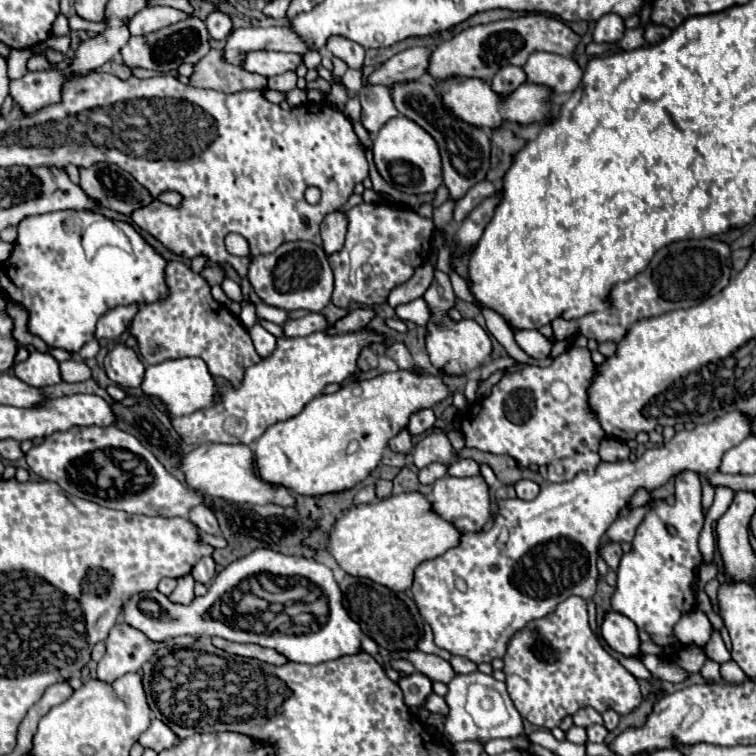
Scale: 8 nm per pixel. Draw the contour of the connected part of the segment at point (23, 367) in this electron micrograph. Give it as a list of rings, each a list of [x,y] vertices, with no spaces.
[[[33,352],[25,362],[15,364],[13,368],[15,376],[19,380],[23,380],[29,386],[53,386],[61,382],[61,372],[59,372],[59,364],[53,356],[49,354],[41,354],[41,352]]]

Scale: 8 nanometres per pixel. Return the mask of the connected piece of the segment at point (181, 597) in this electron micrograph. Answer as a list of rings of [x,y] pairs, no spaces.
[[[183,576],[177,580],[177,588],[171,592],[169,600],[173,602],[179,602],[179,604],[189,604],[195,594],[193,594],[193,586],[195,586],[195,580],[191,576]]]

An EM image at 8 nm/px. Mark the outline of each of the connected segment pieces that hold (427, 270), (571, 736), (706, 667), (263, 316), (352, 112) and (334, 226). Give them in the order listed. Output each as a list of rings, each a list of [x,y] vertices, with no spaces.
[[[425,262],[421,268],[417,268],[417,272],[405,284],[401,284],[401,286],[393,288],[393,292],[389,292],[387,302],[393,308],[397,308],[401,304],[409,304],[415,298],[421,298],[433,282],[433,272],[435,272],[435,266],[431,262]]]
[[[571,726],[571,728],[567,730],[567,740],[573,742],[573,744],[585,744],[585,742],[587,742],[587,732],[585,732],[585,728]]]
[[[707,657],[700,673],[708,682],[719,683],[722,679],[719,669],[719,664]]]
[[[257,304],[257,320],[269,320],[269,322],[275,322],[275,324],[283,324],[287,320],[287,312],[281,310],[281,308],[275,308],[275,306],[267,306],[267,304]]]
[[[351,94],[351,96],[349,96],[349,102],[347,102],[347,106],[345,106],[345,114],[347,114],[353,122],[359,122],[359,112],[361,112],[359,98],[357,98],[357,94]]]
[[[341,210],[329,212],[321,222],[321,238],[323,238],[323,250],[327,254],[333,254],[343,248],[347,232],[347,214]]]

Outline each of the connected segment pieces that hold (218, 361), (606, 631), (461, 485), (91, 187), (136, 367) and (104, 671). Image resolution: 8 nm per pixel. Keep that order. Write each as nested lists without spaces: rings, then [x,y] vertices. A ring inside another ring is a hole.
[[[181,260],[169,262],[165,276],[169,280],[169,296],[165,302],[141,306],[129,328],[131,336],[137,340],[141,360],[147,366],[153,366],[177,358],[203,358],[215,378],[225,378],[233,386],[241,384],[245,368],[263,360],[257,354],[247,328],[233,312],[213,300],[209,282],[189,264]]]
[[[609,612],[601,624],[601,634],[609,648],[623,654],[625,658],[639,660],[643,656],[639,630],[627,616],[619,612]]]
[[[445,476],[433,484],[433,508],[435,512],[455,524],[461,532],[481,532],[481,528],[491,520],[491,494],[483,476],[473,478],[453,478]]]
[[[93,164],[91,168],[79,168],[81,188],[89,192],[89,196],[97,198],[103,208],[117,210],[125,216],[131,216],[133,208],[141,208],[141,204],[149,202],[149,192],[141,188],[133,176],[115,164]]]
[[[117,344],[105,358],[107,376],[125,390],[139,390],[145,378],[145,366],[125,344]]]
[[[119,622],[111,628],[105,646],[107,652],[97,664],[97,678],[103,682],[113,682],[115,678],[127,674],[127,672],[139,672],[145,662],[151,660],[151,656],[159,648],[173,648],[173,646],[185,646],[193,642],[195,638],[171,638],[163,642],[149,640],[141,630]]]

